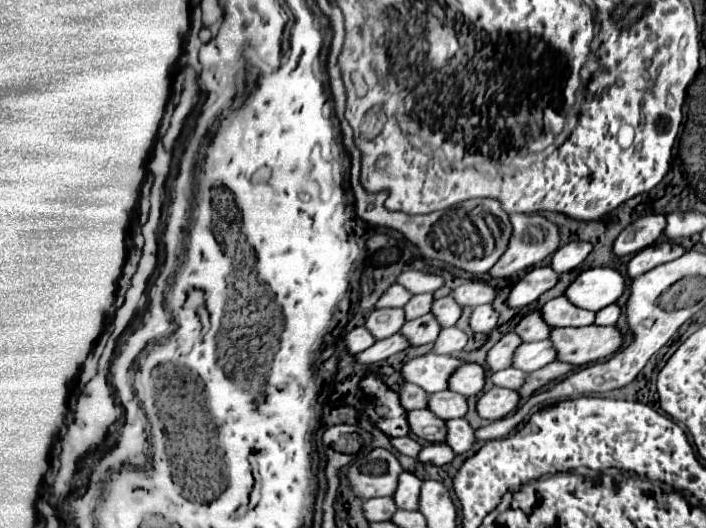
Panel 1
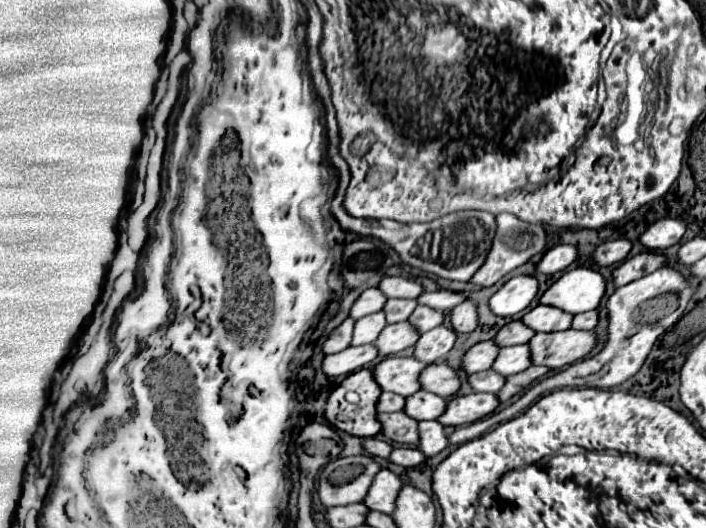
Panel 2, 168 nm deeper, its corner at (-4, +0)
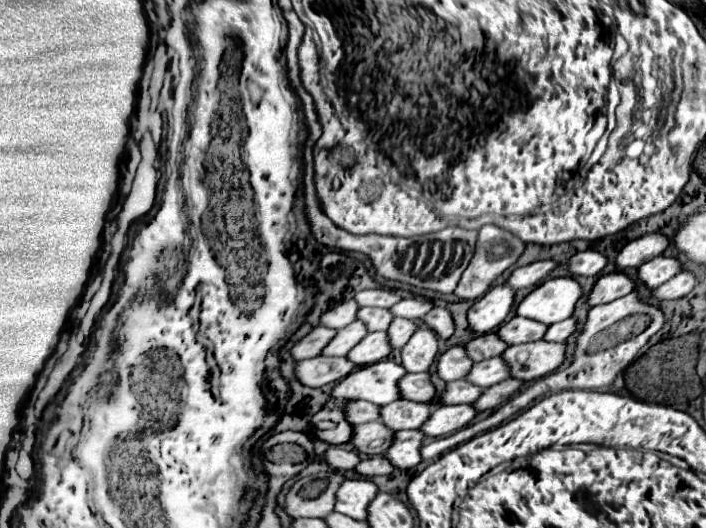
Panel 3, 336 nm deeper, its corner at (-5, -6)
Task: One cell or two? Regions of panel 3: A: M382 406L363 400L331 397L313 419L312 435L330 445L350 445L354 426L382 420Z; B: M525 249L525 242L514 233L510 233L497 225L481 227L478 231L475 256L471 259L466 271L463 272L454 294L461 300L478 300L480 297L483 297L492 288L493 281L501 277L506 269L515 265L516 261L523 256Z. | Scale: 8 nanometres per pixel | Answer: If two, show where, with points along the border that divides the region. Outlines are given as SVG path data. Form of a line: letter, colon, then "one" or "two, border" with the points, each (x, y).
A: two, border (350, 400), (344, 406), (344, 410), (346, 417), (354, 425)
B: one

